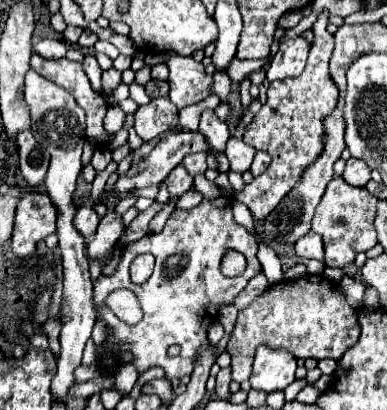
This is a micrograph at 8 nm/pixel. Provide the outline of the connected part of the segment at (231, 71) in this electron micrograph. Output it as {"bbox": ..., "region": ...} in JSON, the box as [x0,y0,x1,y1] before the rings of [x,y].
{"bbox":[226,57,269,82],"region":[[[269,57],[255,60],[238,60],[234,58],[226,72],[232,81],[241,82],[248,74],[262,68],[269,60]]]}

